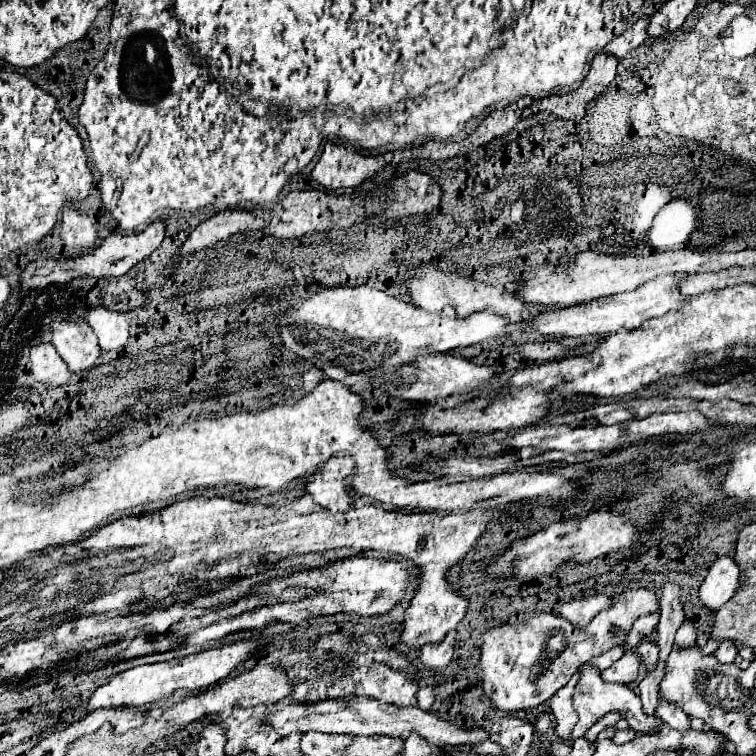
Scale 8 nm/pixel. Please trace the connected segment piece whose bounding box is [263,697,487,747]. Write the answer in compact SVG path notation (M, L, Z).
M355 697L351 701L341 701L341 699L335 699L335 701L321 701L321 703L315 703L315 705L299 705L299 703L291 703L287 707L283 707L281 711L275 711L271 713L263 723L271 725L279 735L289 735L293 731L299 731L299 733L307 733L307 731L321 731L321 733L351 733L351 735L395 735L395 737L401 737L401 739L407 739L411 731L419 733L421 737L425 737L431 745L435 747L441 747L445 743L449 745L475 745L479 741L485 741L487 739L487 733L481 731L481 729L461 729L461 727L455 727L443 719L437 719L433 713L429 711L423 711L419 707L393 707L393 705L387 705L387 703L379 703L375 699L367 699L367 697Z

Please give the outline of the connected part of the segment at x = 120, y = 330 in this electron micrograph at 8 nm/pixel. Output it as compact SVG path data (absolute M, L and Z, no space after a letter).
M93 307L87 311L85 321L99 337L99 347L105 351L119 351L127 345L129 331L125 329L125 315L107 307Z

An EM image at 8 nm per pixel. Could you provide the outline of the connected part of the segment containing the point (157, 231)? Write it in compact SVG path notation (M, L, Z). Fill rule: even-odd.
M155 221L153 225L149 225L145 231L135 233L135 235L125 235L125 233L113 233L107 239L103 239L103 243L89 251L87 255L79 255L79 257L67 257L67 259L43 259L43 261L33 261L29 263L23 271L21 271L21 279L19 279L19 287L21 287L21 295L27 295L31 289L41 289L45 291L49 285L59 285L65 287L69 285L73 279L77 277L119 277L125 275L131 267L135 267L139 261L143 261L145 257L149 257L163 241L165 237L165 225L163 221Z

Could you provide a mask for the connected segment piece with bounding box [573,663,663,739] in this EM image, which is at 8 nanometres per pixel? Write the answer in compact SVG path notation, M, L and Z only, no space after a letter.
M589 663L581 667L581 675L579 675L579 681L575 685L575 695L573 695L573 707L579 713L579 723L573 729L573 739L583 737L585 731L591 725L595 725L603 715L607 715L609 711L619 711L627 719L627 723L631 725L631 729L635 729L635 731L649 731L649 729L663 727L661 719L657 719L655 715L645 715L643 713L641 699L627 685L621 685L621 683L605 683L601 679L601 671L599 669L593 669Z

